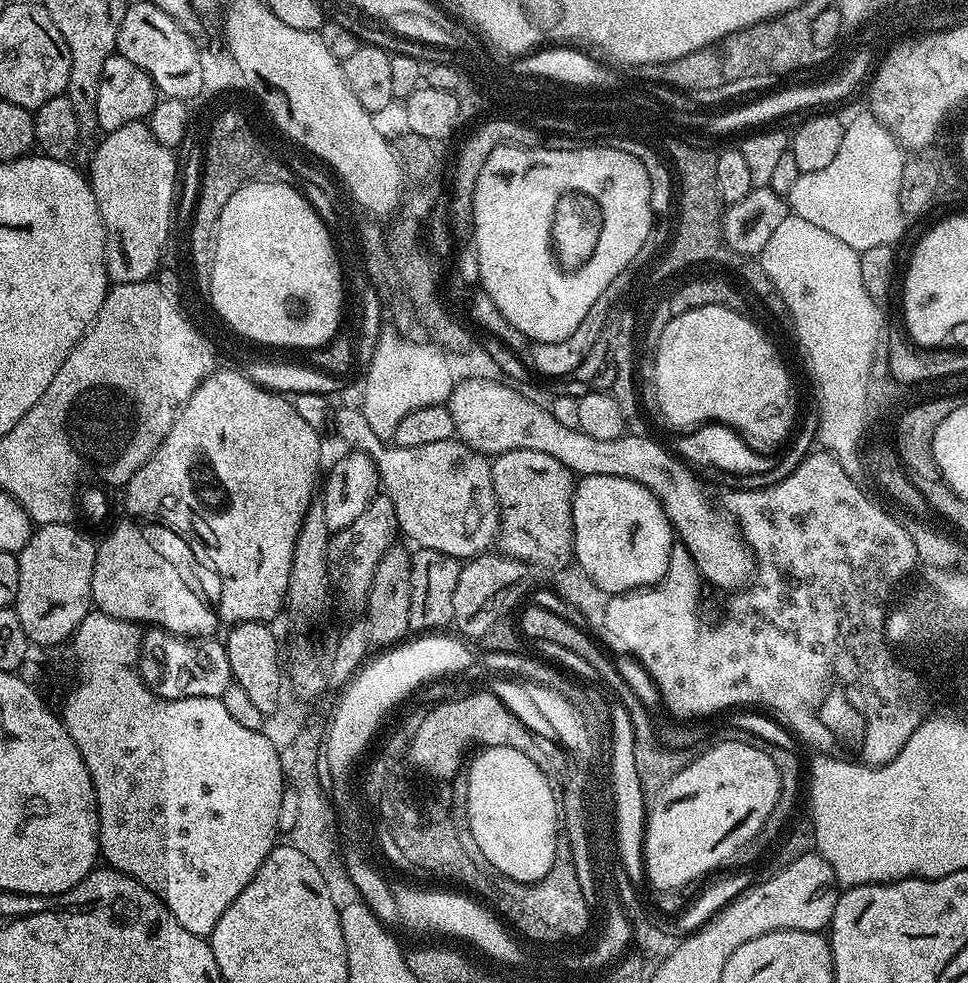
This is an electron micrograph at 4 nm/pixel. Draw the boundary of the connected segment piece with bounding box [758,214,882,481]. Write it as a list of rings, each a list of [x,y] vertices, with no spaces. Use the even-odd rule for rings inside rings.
[[[790,214],[786,218],[786,222],[782,222],[782,226],[778,226],[778,230],[774,230],[774,235],[766,242],[764,251],[758,257],[759,267],[764,269],[764,274],[767,276],[768,281],[772,284],[779,284],[780,291],[783,292],[784,297],[791,304],[792,313],[795,313],[796,323],[799,324],[800,336],[803,336],[804,345],[808,347],[809,357],[813,360],[813,369],[817,374],[817,379],[820,379],[821,396],[820,400],[814,404],[823,404],[824,412],[819,415],[817,422],[816,439],[819,447],[825,452],[830,452],[832,457],[840,463],[842,470],[846,470],[846,474],[851,480],[859,481],[860,475],[864,472],[864,464],[860,461],[860,439],[864,436],[864,429],[866,423],[864,422],[864,381],[867,376],[873,375],[869,369],[870,362],[877,359],[876,347],[881,347],[882,332],[880,336],[880,308],[878,300],[866,292],[866,287],[862,284],[861,267],[859,266],[860,253],[856,252],[850,246],[846,246],[846,242],[838,242],[838,238],[834,238],[834,234],[829,234],[826,230],[814,226],[814,222],[806,222],[806,218]]]

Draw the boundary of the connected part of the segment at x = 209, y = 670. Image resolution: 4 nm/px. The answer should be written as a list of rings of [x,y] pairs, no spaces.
[[[155,626],[143,633],[139,646],[140,676],[163,700],[220,698],[232,683],[230,658],[216,638],[185,638]]]

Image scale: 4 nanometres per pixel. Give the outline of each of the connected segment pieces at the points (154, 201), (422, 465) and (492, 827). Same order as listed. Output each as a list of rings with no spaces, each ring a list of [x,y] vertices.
[[[144,120],[118,126],[103,138],[105,140],[97,146],[96,153],[92,156],[90,183],[106,233],[108,278],[118,284],[146,280],[161,267],[160,247],[165,247],[169,239],[170,225],[174,220],[172,192],[178,183],[177,157],[173,149],[162,146],[154,138]]]
[[[359,407],[344,408],[335,413],[334,428],[349,445],[349,449],[365,452],[376,463],[376,470],[380,473],[383,495],[394,502],[396,526],[413,540],[413,545],[430,550],[438,550],[442,554],[455,556],[464,562],[469,558],[489,551],[493,547],[500,530],[500,508],[496,504],[496,495],[492,493],[492,466],[489,457],[475,452],[470,446],[463,444],[459,438],[446,442],[430,442],[430,446],[406,446],[398,448],[385,442],[370,430],[370,422],[360,413]]]
[[[485,748],[476,753],[468,768],[466,789],[474,848],[510,878],[526,883],[540,880],[555,856],[558,807],[554,787],[546,774],[516,749]]]

